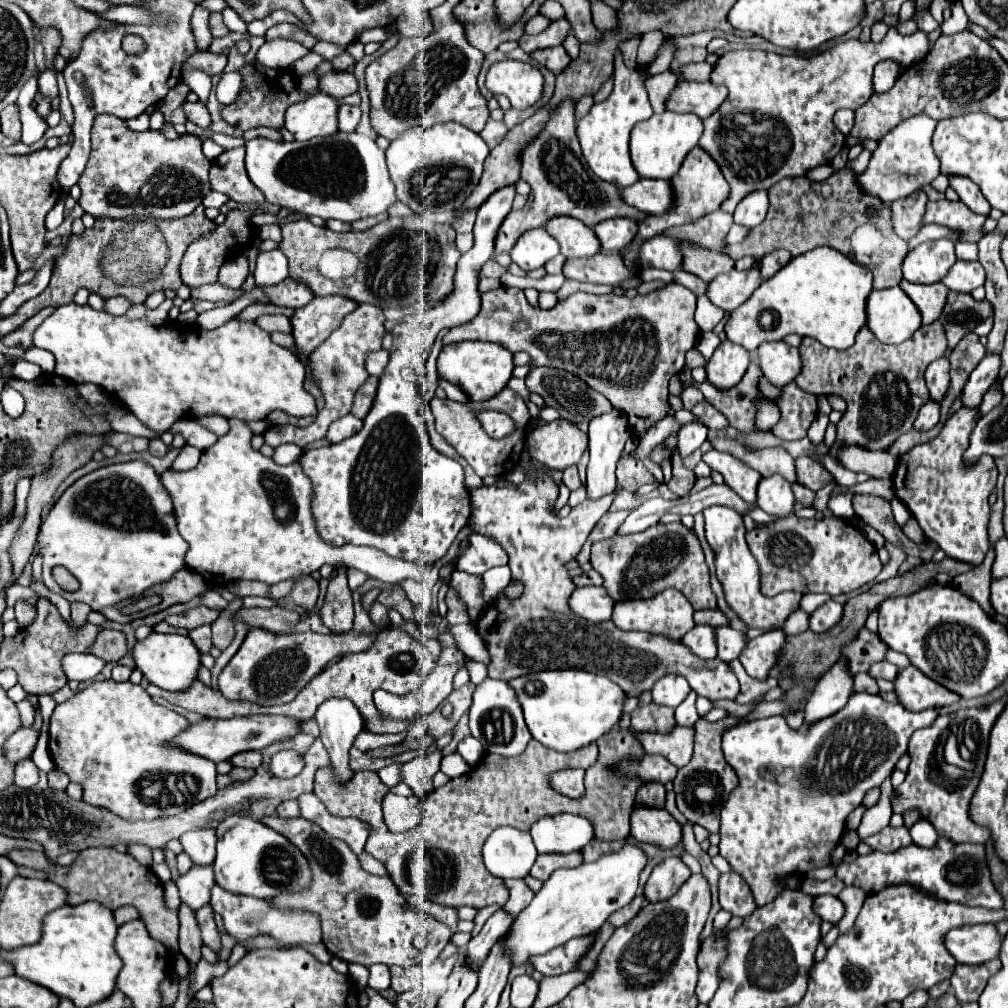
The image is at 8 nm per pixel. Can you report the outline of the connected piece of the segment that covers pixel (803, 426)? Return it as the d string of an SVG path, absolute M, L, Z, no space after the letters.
M789 382L781 388L781 396L775 398L781 418L771 428L781 440L801 440L807 436L811 422L817 416L817 396L801 390L795 382Z

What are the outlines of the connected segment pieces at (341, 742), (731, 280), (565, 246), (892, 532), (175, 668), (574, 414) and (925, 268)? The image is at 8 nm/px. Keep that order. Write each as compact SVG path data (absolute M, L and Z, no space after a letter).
M327 700L317 708L315 720L321 730L319 738L329 752L329 768L333 772L333 778L339 784L347 784L351 780L351 776L355 774L349 766L349 748L353 746L353 740L357 738L357 734L363 730L363 718L361 718L359 710L351 704L351 700Z
M749 268L749 270L731 270L729 274L717 276L709 284L707 296L725 312L733 312L737 306L741 306L759 286L763 278L759 268Z
M553 216L547 220L545 228L559 242L561 254L567 258L593 256L599 252L599 240L595 232L581 220L575 220L571 216Z
M857 494L853 498L853 508L857 512L857 516L873 526L879 534L883 534L885 540L901 546L909 556L915 556L915 558L921 558L923 562L931 562L933 558L933 552L937 550L937 544L915 544L913 540L909 540L901 528L897 526L895 518L893 518L893 512L891 512L891 504L889 500L885 498L879 498L879 496L869 496L869 494Z
M151 632L145 640L137 640L133 646L133 660L135 660L135 668L143 672L143 676L163 688L163 690L171 690L171 692L179 692L179 690L187 690L189 684L193 684L193 680L197 678L197 668L199 668L199 652L193 644L193 640L189 636L179 636L179 634L159 634L159 632Z
M533 368L527 374L525 382L527 382L527 388L531 392L537 392L539 396L543 396L543 400L545 400L547 406L555 408L563 418L567 418L569 422L575 422L575 424L589 422L595 416L601 416L601 414L607 414L607 412L613 410L611 402L603 394L591 390L583 380L579 380L575 374L565 372L565 370L557 370L557 368L555 370L553 368Z
M947 238L917 246L903 260L903 278L915 284L939 282L957 260L953 246Z

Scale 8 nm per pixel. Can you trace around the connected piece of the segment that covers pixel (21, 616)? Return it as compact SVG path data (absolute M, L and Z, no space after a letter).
M17 602L17 606L15 606L15 612L17 612L17 622L25 628L27 624L31 624L31 620L35 618L35 608L33 606L29 606L27 602Z

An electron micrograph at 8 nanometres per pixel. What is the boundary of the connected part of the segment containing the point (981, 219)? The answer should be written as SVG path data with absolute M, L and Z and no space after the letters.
M947 198L937 200L937 202L927 202L925 206L925 216L923 216L923 224L939 224L949 228L951 232L957 234L957 242L978 243L988 233L983 230L985 224L985 216L975 216L963 202L949 202Z

